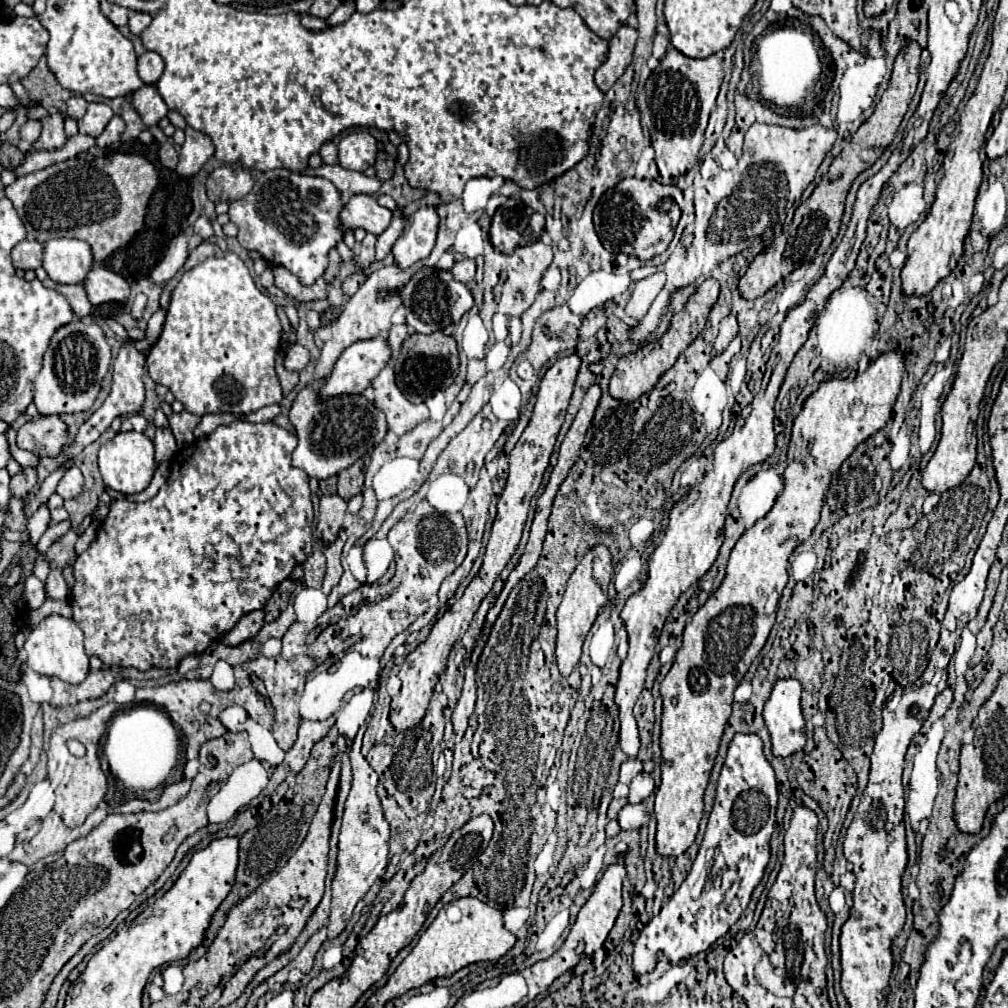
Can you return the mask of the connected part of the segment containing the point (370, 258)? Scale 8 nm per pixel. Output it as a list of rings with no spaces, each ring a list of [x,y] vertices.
[[[367,234],[365,240],[361,242],[361,246],[357,248],[357,264],[359,264],[359,268],[365,270],[371,262],[375,262],[375,242],[377,242],[377,236]]]

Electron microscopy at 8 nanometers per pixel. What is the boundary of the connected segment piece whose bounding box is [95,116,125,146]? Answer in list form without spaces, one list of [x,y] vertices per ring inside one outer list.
[[[113,116],[113,120],[107,124],[107,128],[103,130],[103,134],[101,136],[97,136],[97,146],[109,146],[109,144],[113,144],[113,142],[117,142],[119,140],[119,136],[123,134],[123,130],[125,130],[125,122],[123,122],[123,118],[121,116]]]

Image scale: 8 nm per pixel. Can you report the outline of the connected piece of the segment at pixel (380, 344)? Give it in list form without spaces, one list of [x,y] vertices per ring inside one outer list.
[[[385,338],[355,342],[335,362],[331,376],[319,390],[319,398],[327,400],[341,394],[363,394],[371,378],[379,374],[389,356],[391,350]]]

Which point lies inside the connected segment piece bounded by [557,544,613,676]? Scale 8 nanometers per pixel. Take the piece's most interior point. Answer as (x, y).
(586, 594)

